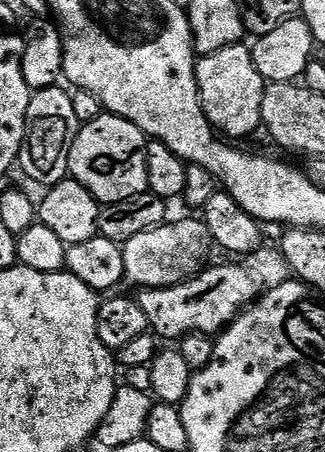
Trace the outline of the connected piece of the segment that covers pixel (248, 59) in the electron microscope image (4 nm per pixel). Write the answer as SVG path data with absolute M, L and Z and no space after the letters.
M247 44L231 45L222 51L214 51L209 57L200 57L196 63L196 82L206 119L212 124L217 134L228 139L248 137L256 128L258 130L261 128L262 99L266 83L262 79L262 75L258 75L258 67L254 67L252 51Z

